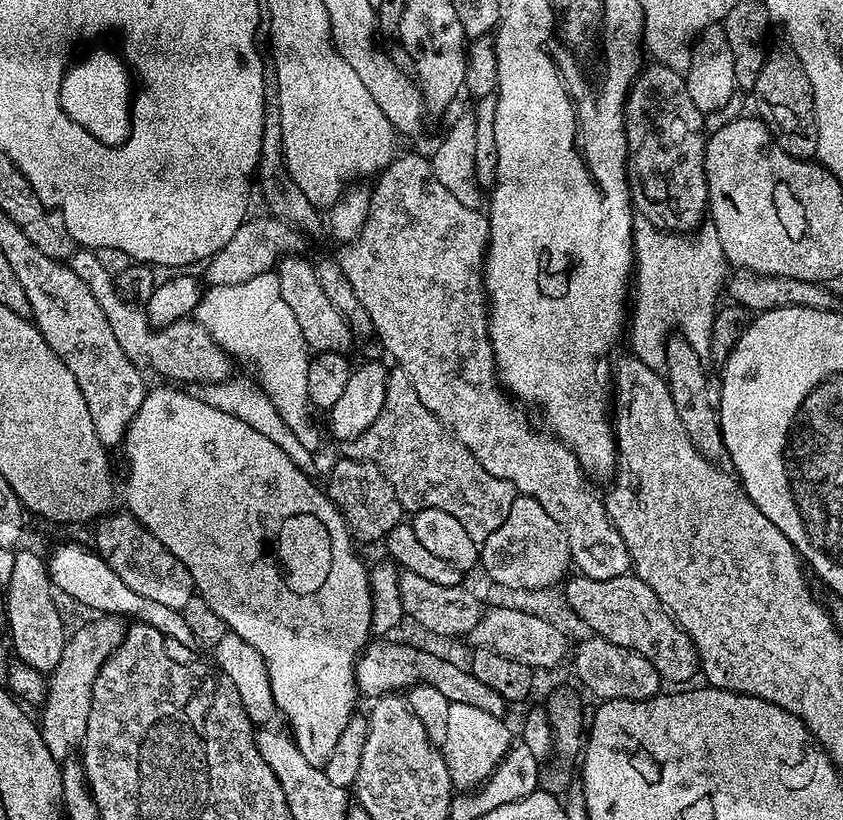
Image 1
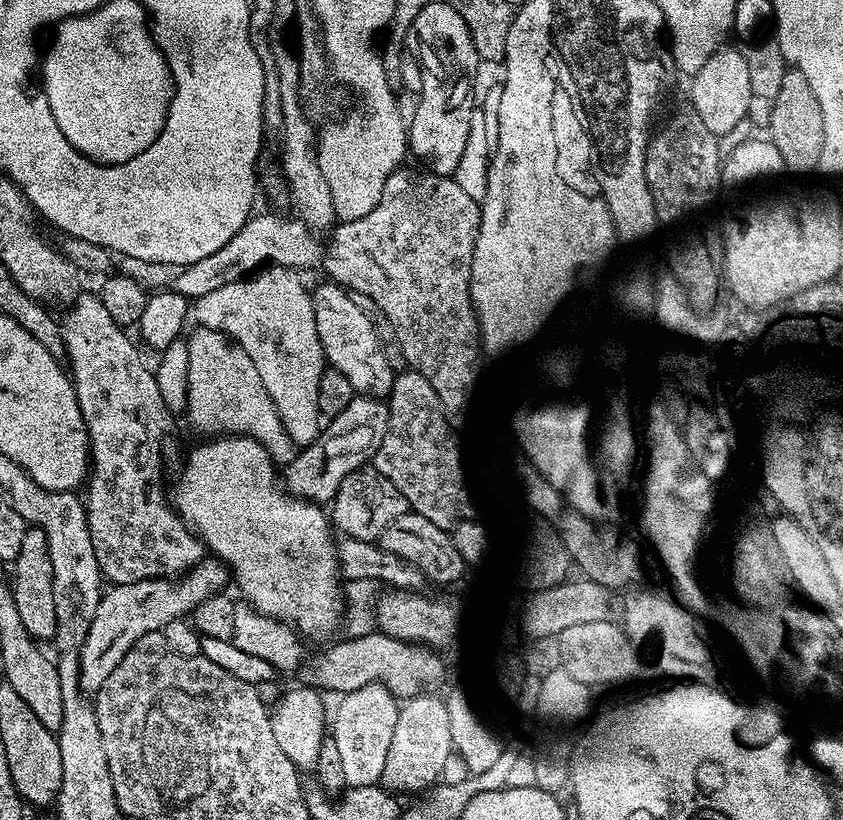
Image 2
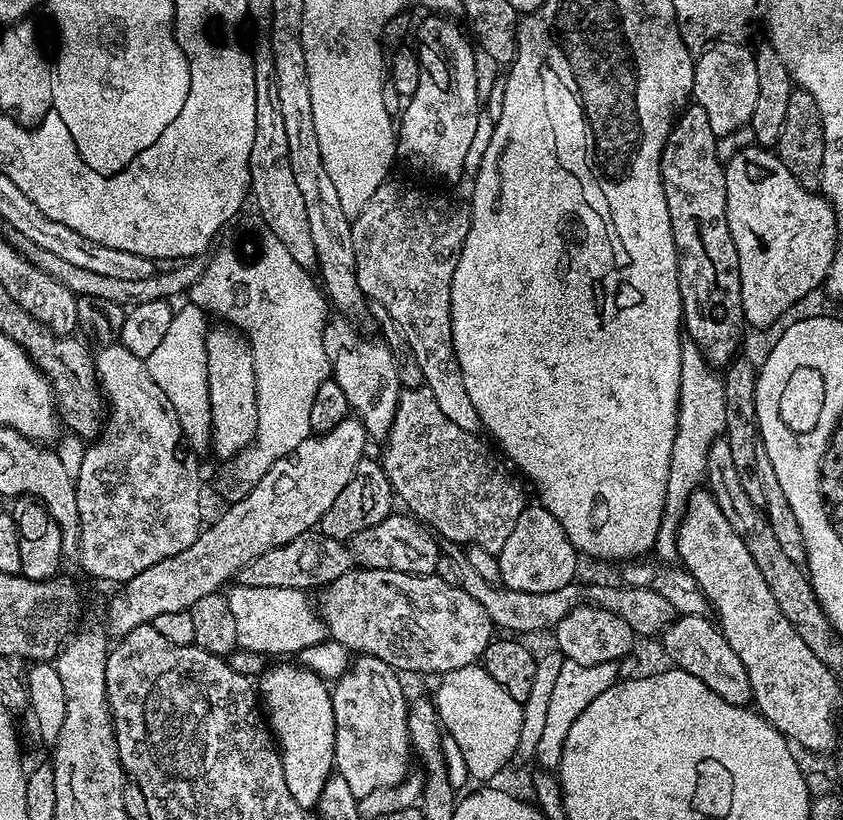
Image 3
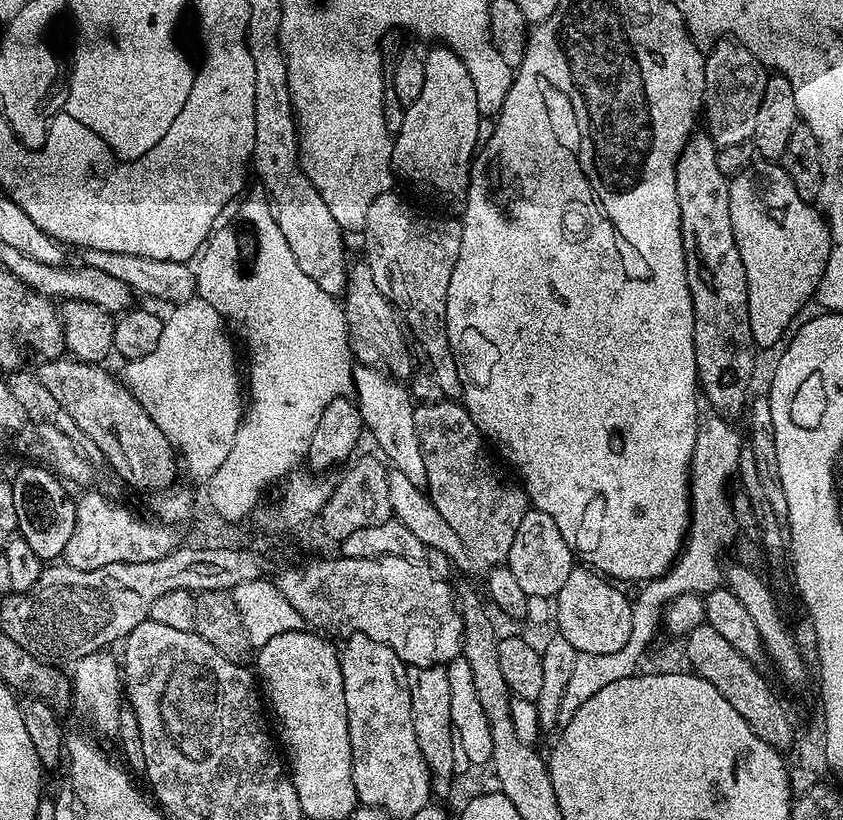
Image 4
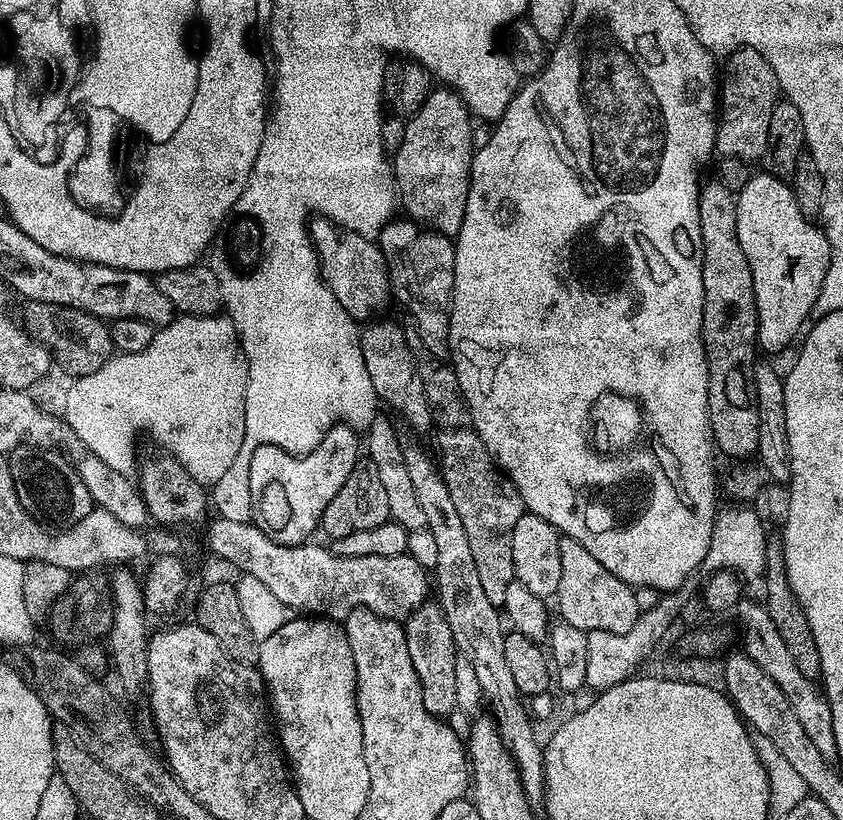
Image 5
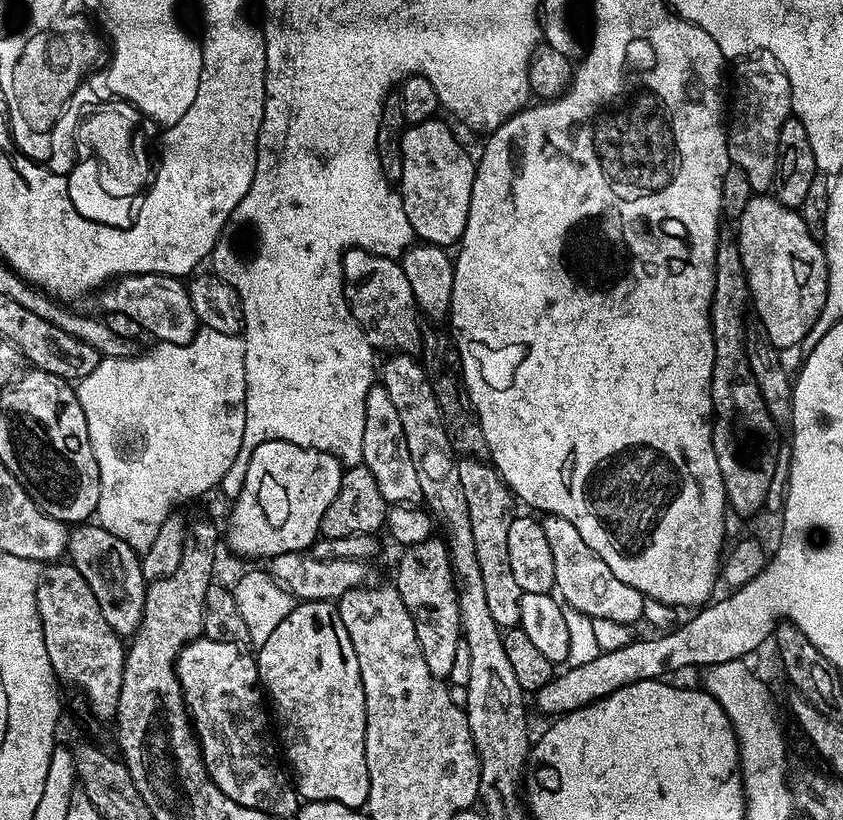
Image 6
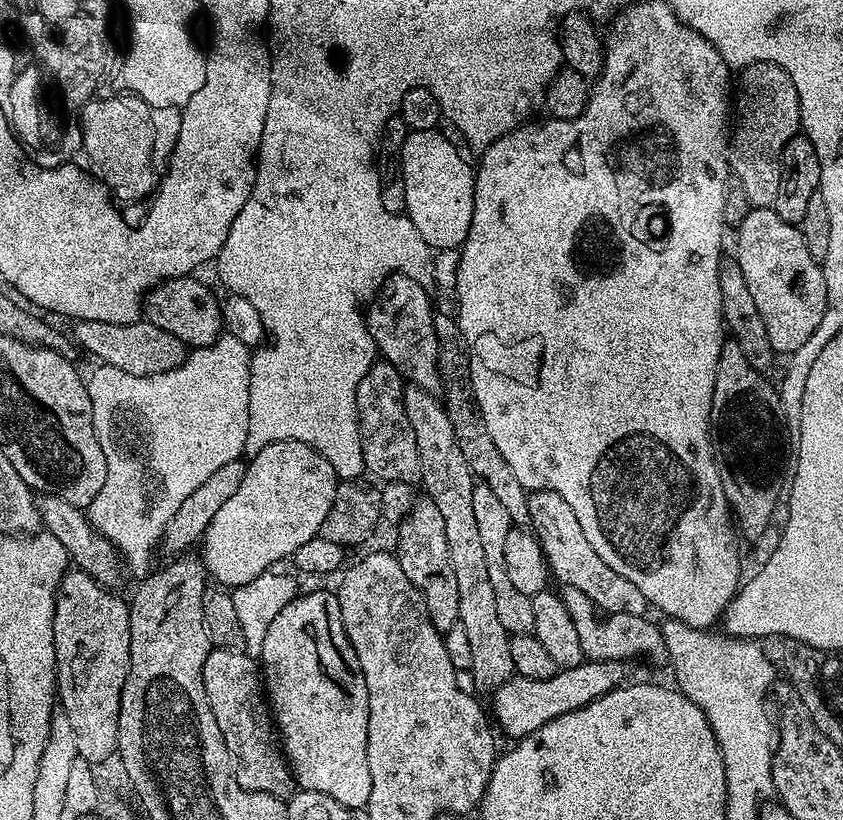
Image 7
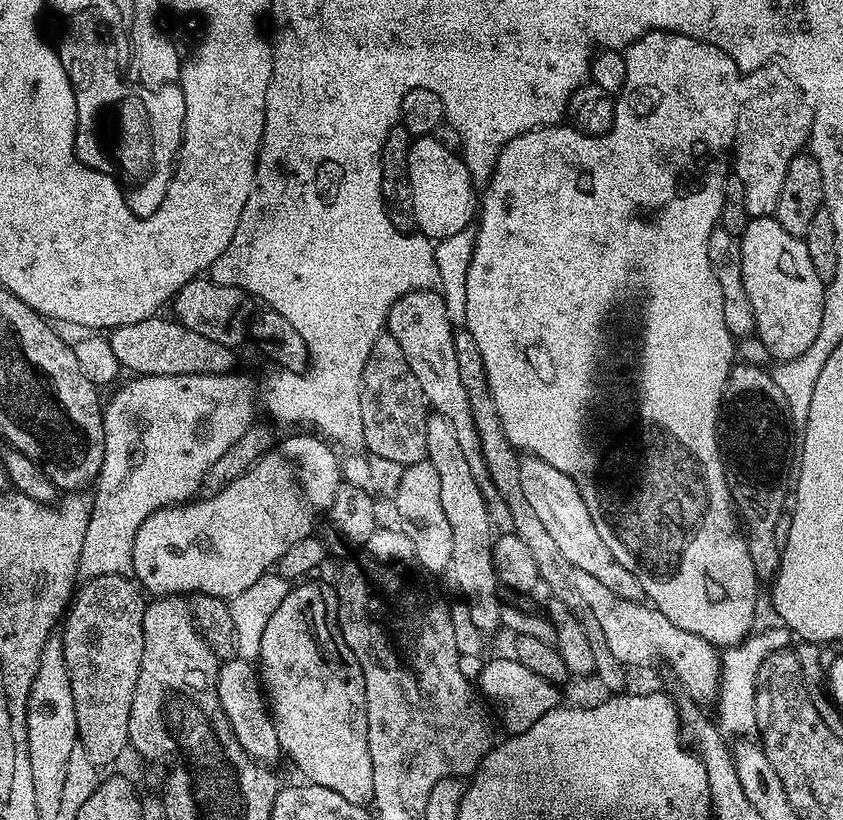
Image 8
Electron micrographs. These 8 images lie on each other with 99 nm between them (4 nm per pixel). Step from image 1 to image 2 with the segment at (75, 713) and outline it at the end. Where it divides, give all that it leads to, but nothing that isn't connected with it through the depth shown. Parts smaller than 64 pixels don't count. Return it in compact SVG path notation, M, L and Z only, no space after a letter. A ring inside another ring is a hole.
M204 558L192 565L179 578L153 578L139 580L129 584L112 584L101 595L98 610L90 622L86 640L80 651L80 691L95 694L100 687L114 674L118 662L126 658L130 646L151 632L163 630L166 622L187 617L208 596L215 596L221 591L224 582L228 582L230 573L221 561L215 558Z

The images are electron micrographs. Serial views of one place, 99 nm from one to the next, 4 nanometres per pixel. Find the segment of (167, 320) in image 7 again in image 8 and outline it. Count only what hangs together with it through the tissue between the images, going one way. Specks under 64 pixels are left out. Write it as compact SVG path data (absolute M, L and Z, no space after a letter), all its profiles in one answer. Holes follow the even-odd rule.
M197 278L186 282L186 286L178 290L178 294L170 301L170 309L172 308L171 315L182 326L235 349L249 335L250 325L254 319L252 304L254 305L253 297L240 288L214 284L208 278Z

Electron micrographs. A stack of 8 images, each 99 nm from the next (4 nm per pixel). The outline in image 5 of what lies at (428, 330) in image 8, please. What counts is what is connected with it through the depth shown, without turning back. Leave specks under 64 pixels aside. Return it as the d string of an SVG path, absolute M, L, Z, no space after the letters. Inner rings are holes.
M323 218L313 219L307 225L307 230L312 246L316 249L320 277L323 278L324 285L332 291L334 298L338 298L338 302L342 302L353 320L367 321L374 314L371 312L386 307L388 300L390 304L393 299L392 284L388 281L388 268L384 264L384 256L380 253L380 245L375 239L346 230L333 220Z

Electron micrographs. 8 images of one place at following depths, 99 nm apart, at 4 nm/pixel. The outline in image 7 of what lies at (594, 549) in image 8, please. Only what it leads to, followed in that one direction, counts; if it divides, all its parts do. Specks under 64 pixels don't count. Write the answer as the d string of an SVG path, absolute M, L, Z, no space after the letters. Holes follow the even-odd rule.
M533 492L529 495L529 518L531 527L540 538L540 545L544 547L544 556L548 559L551 575L556 576L564 584L569 584L571 591L590 598L597 609L604 614L630 614L631 616L644 616L650 605L642 590L634 586L634 582L622 578L602 558L598 558L594 546L586 542L586 534L582 534L582 526L574 510L570 510L566 498L557 492Z

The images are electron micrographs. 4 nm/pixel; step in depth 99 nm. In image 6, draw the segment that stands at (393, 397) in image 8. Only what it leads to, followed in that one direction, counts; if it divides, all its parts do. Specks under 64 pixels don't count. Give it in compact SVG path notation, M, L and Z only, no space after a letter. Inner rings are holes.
M373 383L370 394L366 394L366 430L362 430L363 467L374 474L378 490L389 505L407 502L416 506L421 503L418 486L418 470L414 470L414 458L410 458L410 446L406 446L406 430L402 430L402 418L398 418L398 406L390 402L383 383Z

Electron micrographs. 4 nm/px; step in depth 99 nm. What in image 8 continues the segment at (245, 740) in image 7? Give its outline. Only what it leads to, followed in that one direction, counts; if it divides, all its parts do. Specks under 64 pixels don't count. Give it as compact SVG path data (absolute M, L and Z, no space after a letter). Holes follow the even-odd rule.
M239 658L223 661L216 683L216 693L242 750L246 750L252 760L265 766L275 765L275 760L281 759L282 753L257 665L251 660Z

